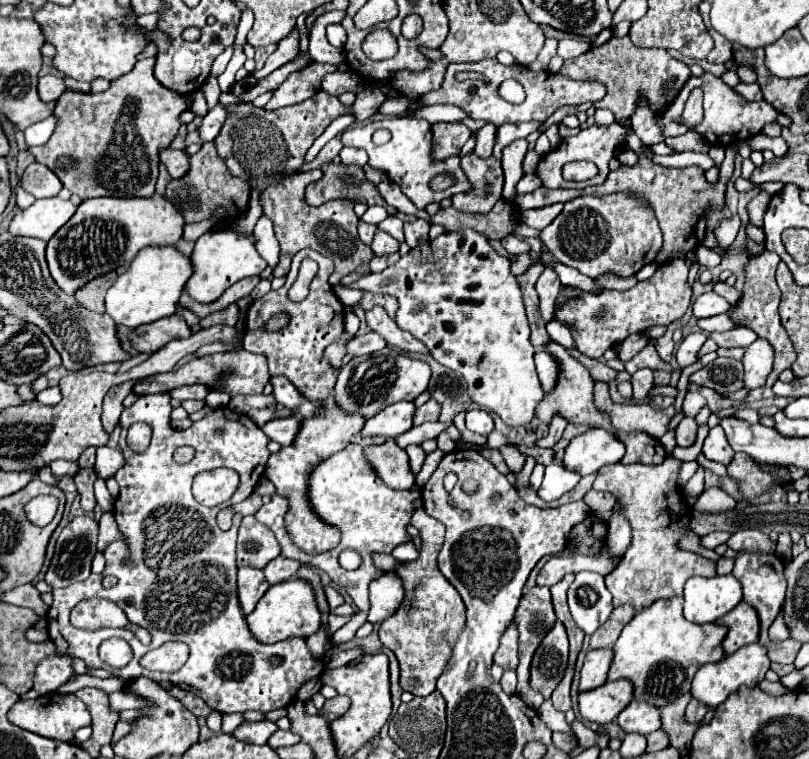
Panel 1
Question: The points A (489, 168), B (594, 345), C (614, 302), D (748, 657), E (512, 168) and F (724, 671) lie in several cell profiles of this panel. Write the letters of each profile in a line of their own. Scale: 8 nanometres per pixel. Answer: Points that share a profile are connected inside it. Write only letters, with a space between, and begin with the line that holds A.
A
B C
D F
E

